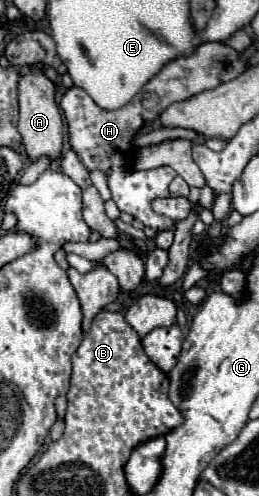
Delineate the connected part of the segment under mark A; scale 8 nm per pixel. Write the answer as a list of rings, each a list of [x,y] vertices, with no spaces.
[[[37,64],[33,72],[27,76],[21,76],[19,80],[19,122],[17,130],[23,138],[23,146],[27,152],[27,158],[39,160],[41,156],[47,156],[49,160],[57,160],[61,156],[63,148],[63,118],[55,104],[55,86],[51,80],[43,76],[43,66]]]

